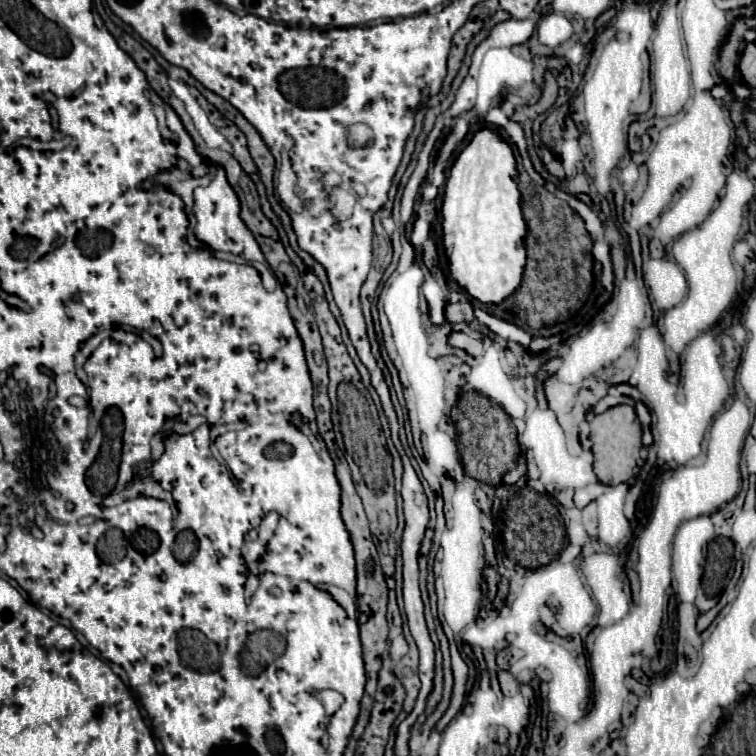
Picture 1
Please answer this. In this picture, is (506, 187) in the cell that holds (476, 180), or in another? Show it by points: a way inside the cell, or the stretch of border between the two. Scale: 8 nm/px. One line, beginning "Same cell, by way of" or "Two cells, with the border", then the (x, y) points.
Same cell, by way of (491, 185)

